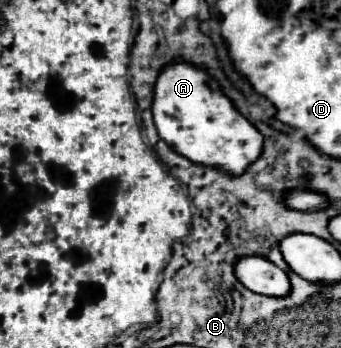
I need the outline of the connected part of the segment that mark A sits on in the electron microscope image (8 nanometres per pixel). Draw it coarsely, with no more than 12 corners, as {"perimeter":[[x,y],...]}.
{"perimeter":[[177,61],[155,85],[159,137],[233,177],[263,135],[209,71]]}

